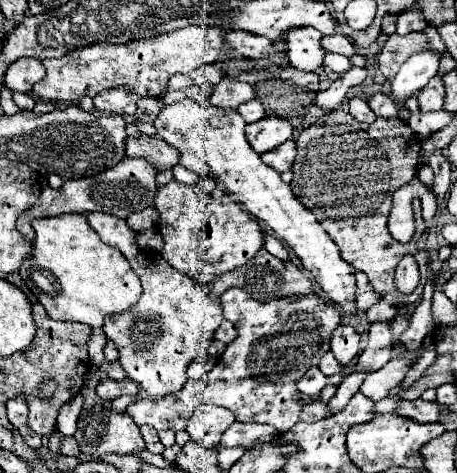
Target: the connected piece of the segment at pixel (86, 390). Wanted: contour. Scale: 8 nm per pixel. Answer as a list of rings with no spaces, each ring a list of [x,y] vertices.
[[[87,373],[87,381],[81,389],[81,395],[85,395],[85,407],[81,411],[77,431],[75,431],[75,441],[79,443],[79,449],[87,457],[103,457],[107,453],[117,453],[117,455],[133,455],[137,451],[145,449],[145,441],[139,433],[139,427],[127,417],[127,413],[115,413],[111,409],[111,401],[103,401],[95,395],[95,385],[97,379],[93,373]]]

